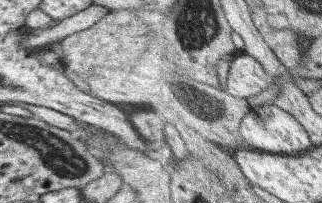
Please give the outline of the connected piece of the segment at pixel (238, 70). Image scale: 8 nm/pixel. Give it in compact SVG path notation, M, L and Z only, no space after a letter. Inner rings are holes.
M246 53L231 62L227 91L239 98L247 99L247 97L258 96L276 81L268 75L266 67L256 57Z

